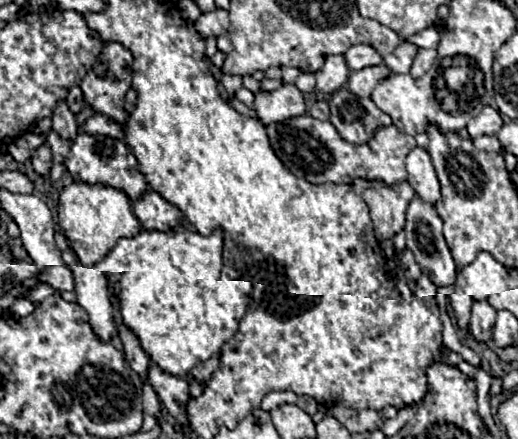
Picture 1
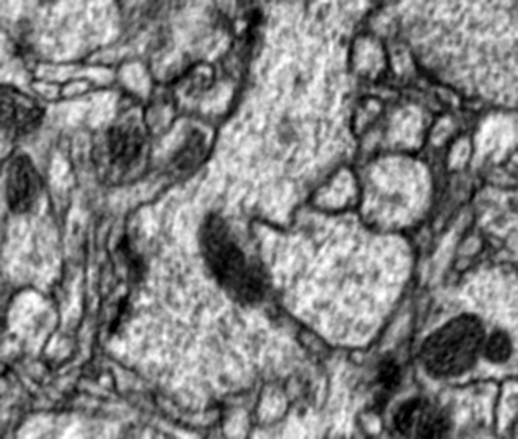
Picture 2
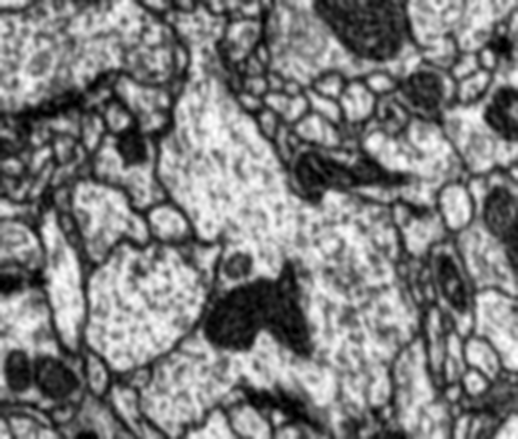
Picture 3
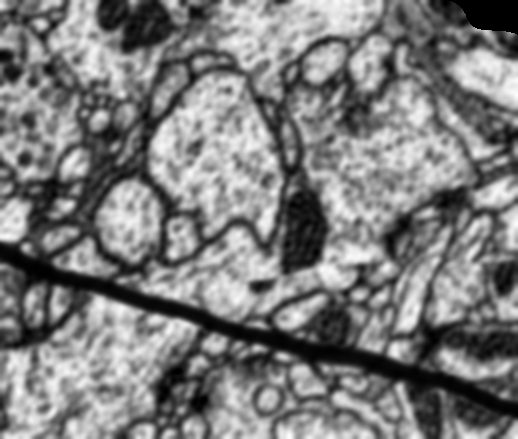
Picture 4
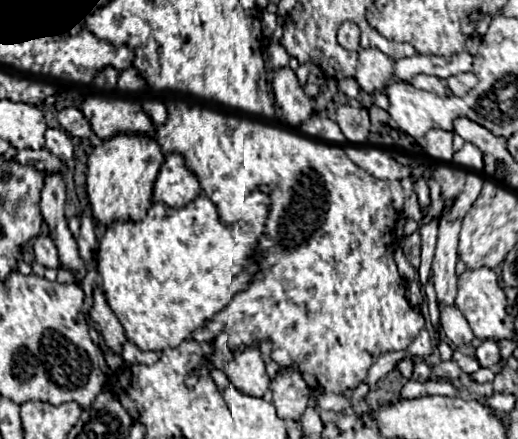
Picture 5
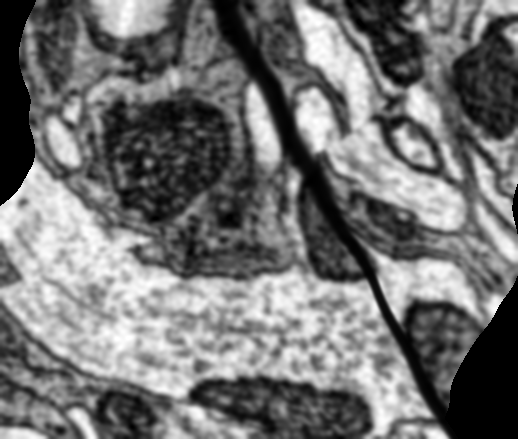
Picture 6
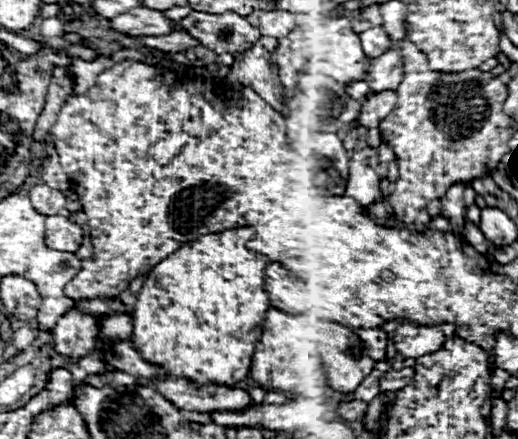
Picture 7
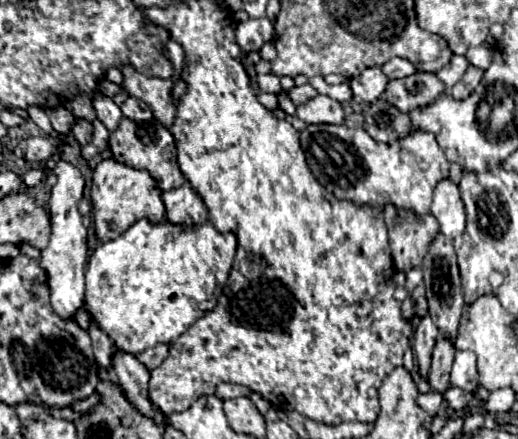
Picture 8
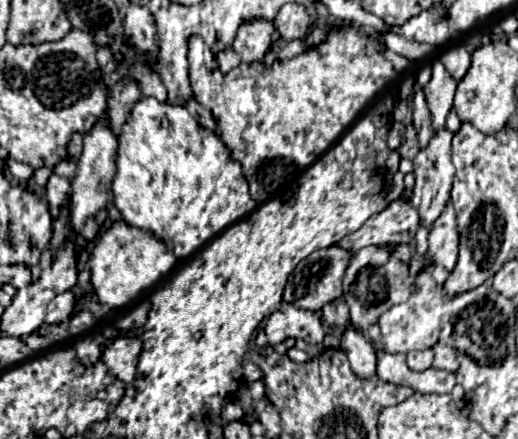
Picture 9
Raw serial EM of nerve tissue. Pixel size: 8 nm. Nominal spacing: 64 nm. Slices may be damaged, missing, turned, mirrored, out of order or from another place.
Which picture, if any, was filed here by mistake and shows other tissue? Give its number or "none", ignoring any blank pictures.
6

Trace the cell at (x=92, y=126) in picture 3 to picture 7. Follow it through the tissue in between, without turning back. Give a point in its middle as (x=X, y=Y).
(x=394, y=380)

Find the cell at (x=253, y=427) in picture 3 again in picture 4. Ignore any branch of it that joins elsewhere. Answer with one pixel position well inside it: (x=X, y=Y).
(x=322, y=61)

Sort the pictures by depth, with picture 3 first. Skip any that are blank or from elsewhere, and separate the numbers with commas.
3, 8, 1, 7, 9, 2, 5, 4

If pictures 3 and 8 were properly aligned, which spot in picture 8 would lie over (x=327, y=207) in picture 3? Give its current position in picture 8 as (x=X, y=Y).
(x=325, y=223)

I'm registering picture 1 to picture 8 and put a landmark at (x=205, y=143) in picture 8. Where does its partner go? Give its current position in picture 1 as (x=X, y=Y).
(x=169, y=151)

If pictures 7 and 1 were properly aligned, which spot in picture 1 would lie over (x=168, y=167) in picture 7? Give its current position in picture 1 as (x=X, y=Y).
(x=345, y=304)

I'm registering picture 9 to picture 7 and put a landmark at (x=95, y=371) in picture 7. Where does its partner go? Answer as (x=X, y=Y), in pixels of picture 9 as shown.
(x=111, y=51)

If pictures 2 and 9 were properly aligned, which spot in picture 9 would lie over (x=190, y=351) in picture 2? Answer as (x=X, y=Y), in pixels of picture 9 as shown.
(x=345, y=103)

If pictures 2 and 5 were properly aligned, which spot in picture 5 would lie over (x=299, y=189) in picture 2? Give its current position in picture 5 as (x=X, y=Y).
(x=212, y=187)

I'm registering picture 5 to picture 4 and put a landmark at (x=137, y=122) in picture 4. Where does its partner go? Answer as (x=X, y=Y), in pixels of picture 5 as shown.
(x=83, y=267)

